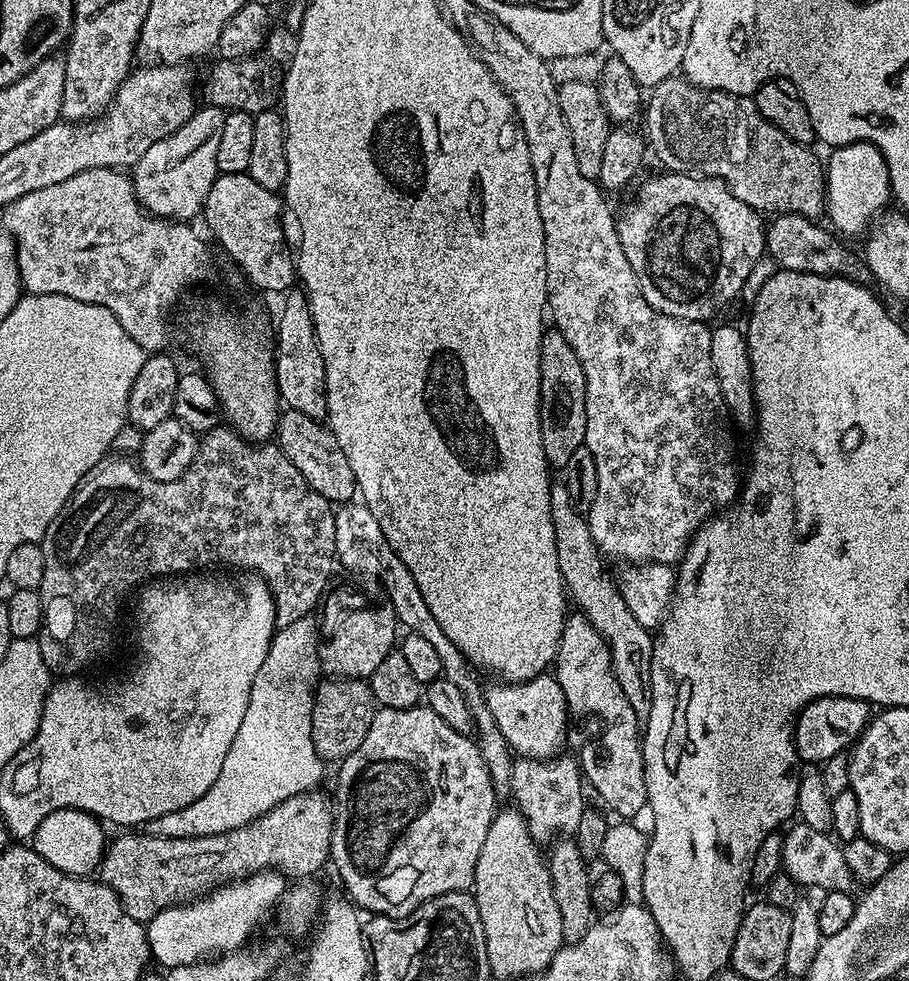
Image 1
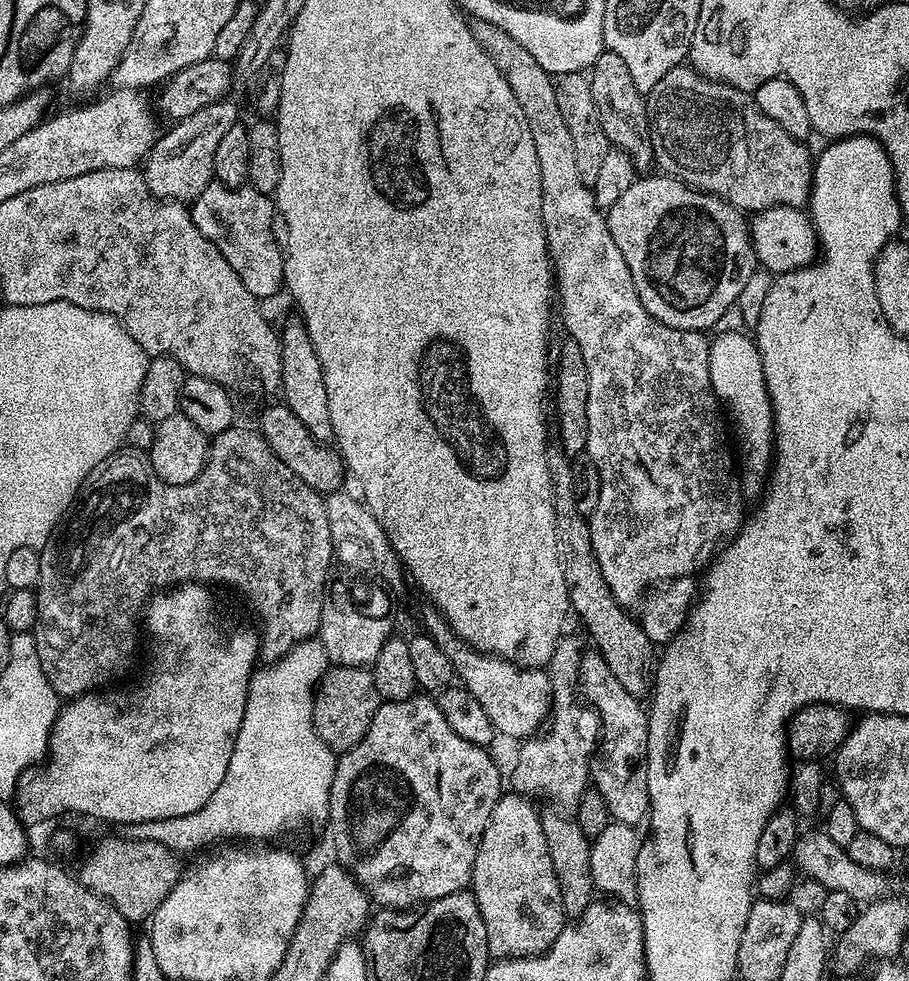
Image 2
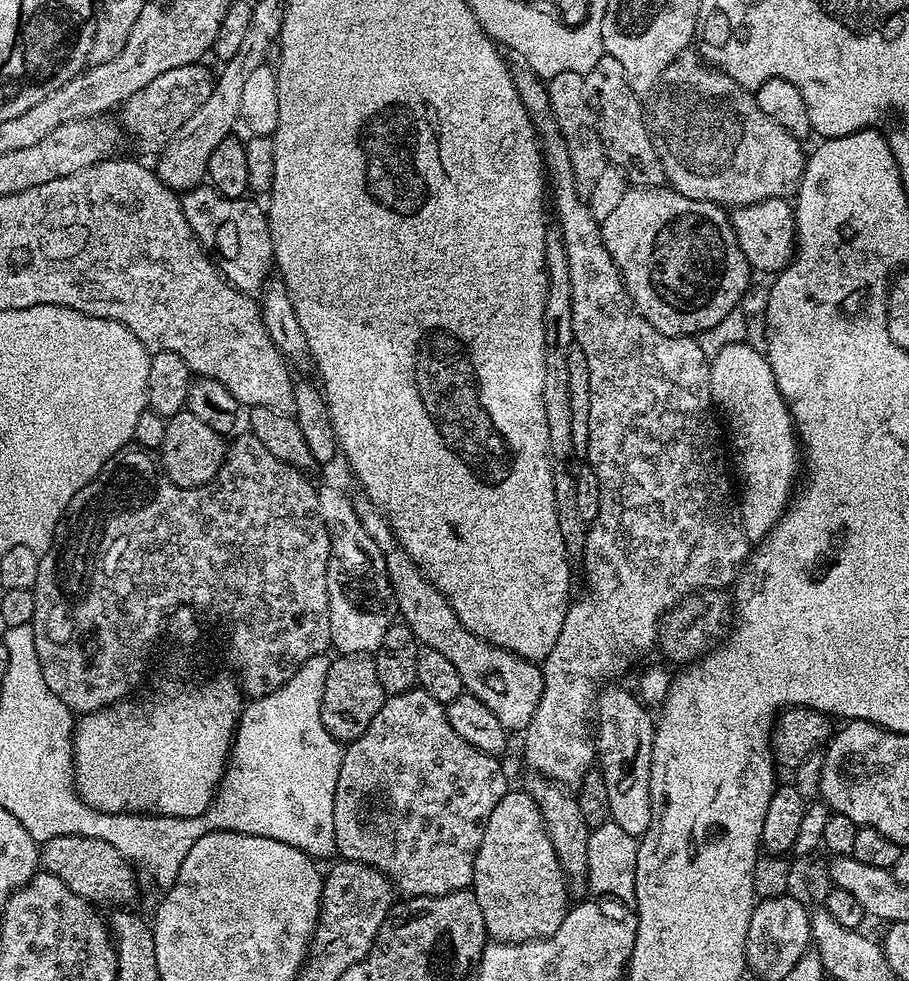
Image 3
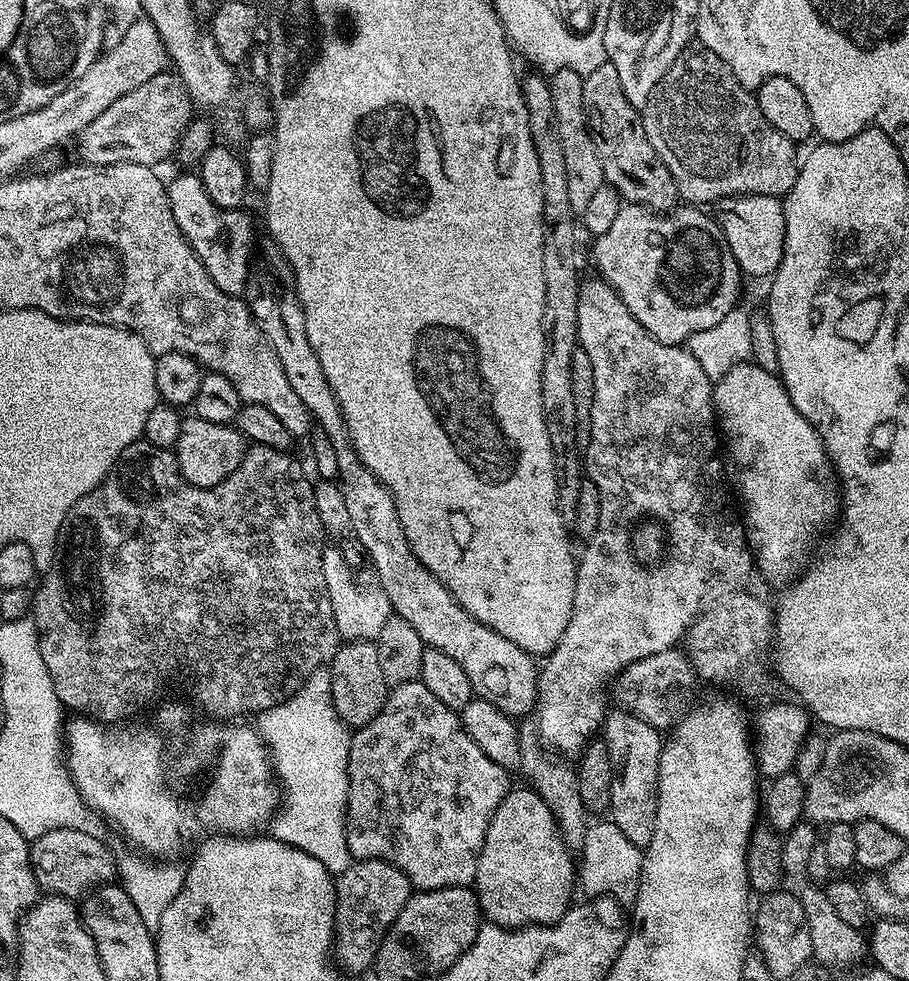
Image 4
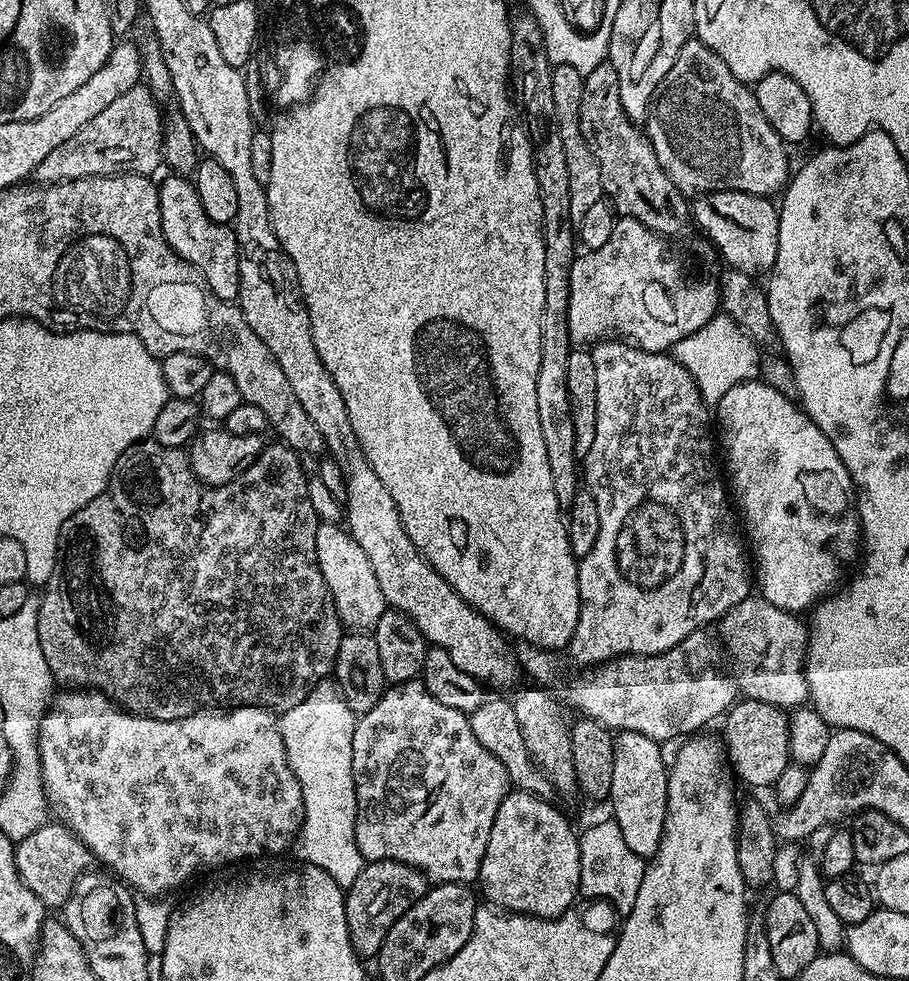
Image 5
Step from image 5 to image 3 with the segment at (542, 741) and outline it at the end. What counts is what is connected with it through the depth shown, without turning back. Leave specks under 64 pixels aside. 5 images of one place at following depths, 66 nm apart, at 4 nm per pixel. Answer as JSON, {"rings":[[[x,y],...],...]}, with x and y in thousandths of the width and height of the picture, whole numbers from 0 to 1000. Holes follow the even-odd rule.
{"rings":[[[581,789],[574,799],[574,806],[587,813],[587,822],[592,822],[596,830],[601,850],[605,850],[605,858],[609,858],[609,871],[614,871],[614,879],[620,888],[620,896],[625,899],[628,912],[641,914],[647,909],[645,879],[649,876],[649,845],[640,834],[635,812],[622,800],[593,789]]]}

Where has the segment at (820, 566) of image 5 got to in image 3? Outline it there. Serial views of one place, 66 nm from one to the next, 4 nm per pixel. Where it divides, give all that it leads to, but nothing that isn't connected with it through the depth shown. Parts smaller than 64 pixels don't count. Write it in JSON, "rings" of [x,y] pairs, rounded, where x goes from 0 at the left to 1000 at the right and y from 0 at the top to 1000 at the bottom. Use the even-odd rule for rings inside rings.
{"rings":[[[823,350],[795,353],[788,363],[782,364],[779,380],[783,410],[787,419],[794,425],[794,432],[799,437],[803,469],[807,474],[809,488],[812,490],[814,531],[824,552],[836,552],[856,532],[856,528],[862,523],[862,519],[873,505],[873,498],[877,496],[876,480],[879,482],[882,477],[882,458],[876,442],[876,430],[856,398],[856,389],[851,385],[851,377],[847,377],[844,362]]]}

